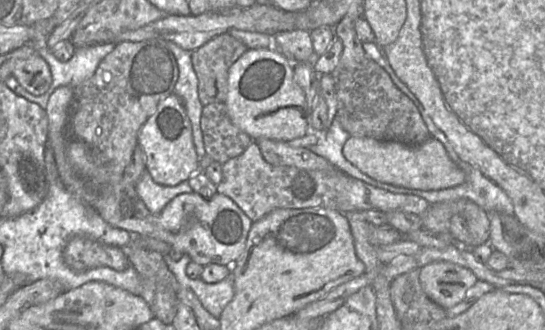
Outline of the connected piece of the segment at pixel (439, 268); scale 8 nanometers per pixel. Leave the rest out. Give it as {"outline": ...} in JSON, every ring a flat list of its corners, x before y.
{"outline":[[447,261,423,266,419,279,425,294,445,310,460,303,478,280,468,268]]}

